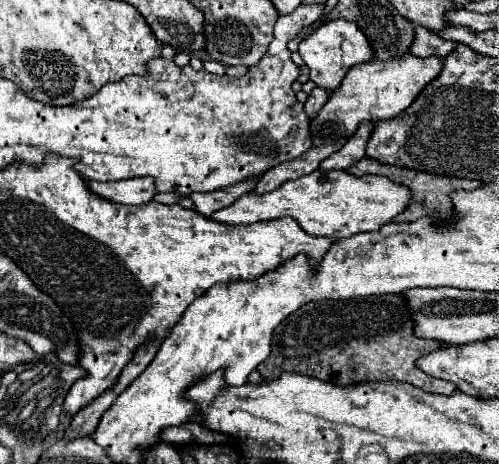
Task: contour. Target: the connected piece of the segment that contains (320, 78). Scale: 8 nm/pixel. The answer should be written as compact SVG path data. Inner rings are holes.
M334 19L328 21L324 25L320 25L312 35L308 35L300 47L298 47L300 57L304 59L304 63L310 69L310 77L316 85L332 91L340 85L340 81L344 79L344 73L356 65L356 63L366 63L372 57L372 49L364 37L364 33L358 29L356 23L352 21L344 21L344 19Z

